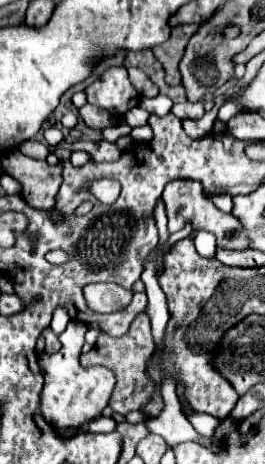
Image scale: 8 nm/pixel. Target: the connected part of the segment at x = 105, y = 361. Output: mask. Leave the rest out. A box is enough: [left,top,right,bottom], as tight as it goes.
[81,314,153,414]

